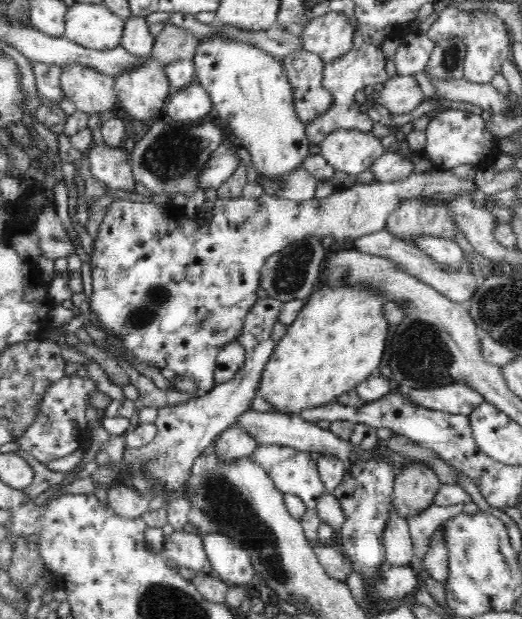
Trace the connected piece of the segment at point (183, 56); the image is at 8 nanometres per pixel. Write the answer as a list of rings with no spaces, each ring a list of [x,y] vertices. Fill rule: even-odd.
[[[167,24],[156,38],[152,57],[165,66],[180,60],[193,60],[200,40],[185,28]]]

